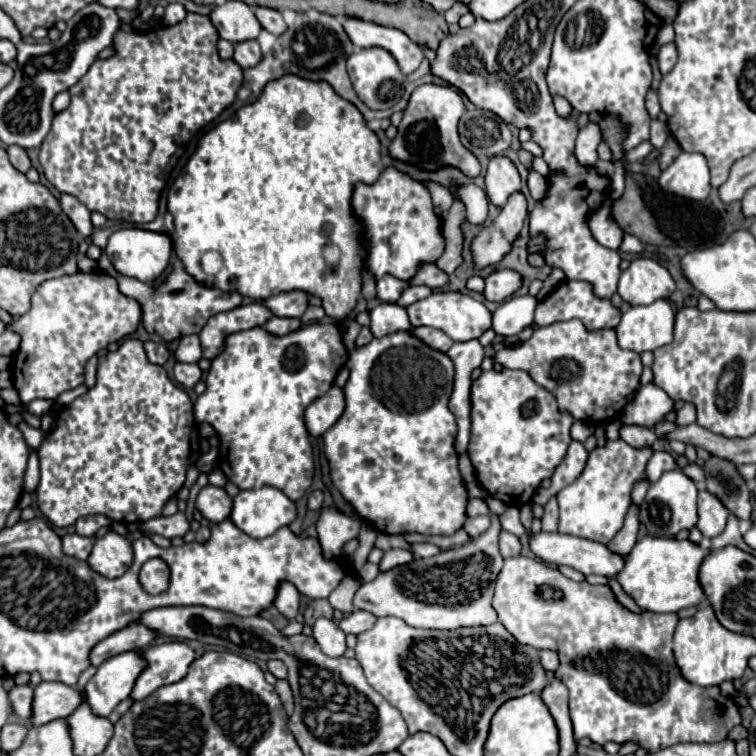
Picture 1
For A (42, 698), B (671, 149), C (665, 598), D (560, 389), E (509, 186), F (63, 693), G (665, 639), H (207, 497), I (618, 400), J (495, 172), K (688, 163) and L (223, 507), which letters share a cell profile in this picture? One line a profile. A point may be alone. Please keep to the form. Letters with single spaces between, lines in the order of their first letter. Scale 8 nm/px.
A F
B
C
D I
E J
G
H L
K

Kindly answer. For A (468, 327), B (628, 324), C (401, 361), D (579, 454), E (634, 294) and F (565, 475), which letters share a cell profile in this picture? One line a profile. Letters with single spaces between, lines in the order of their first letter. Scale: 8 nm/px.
A
B
C
D F
E

